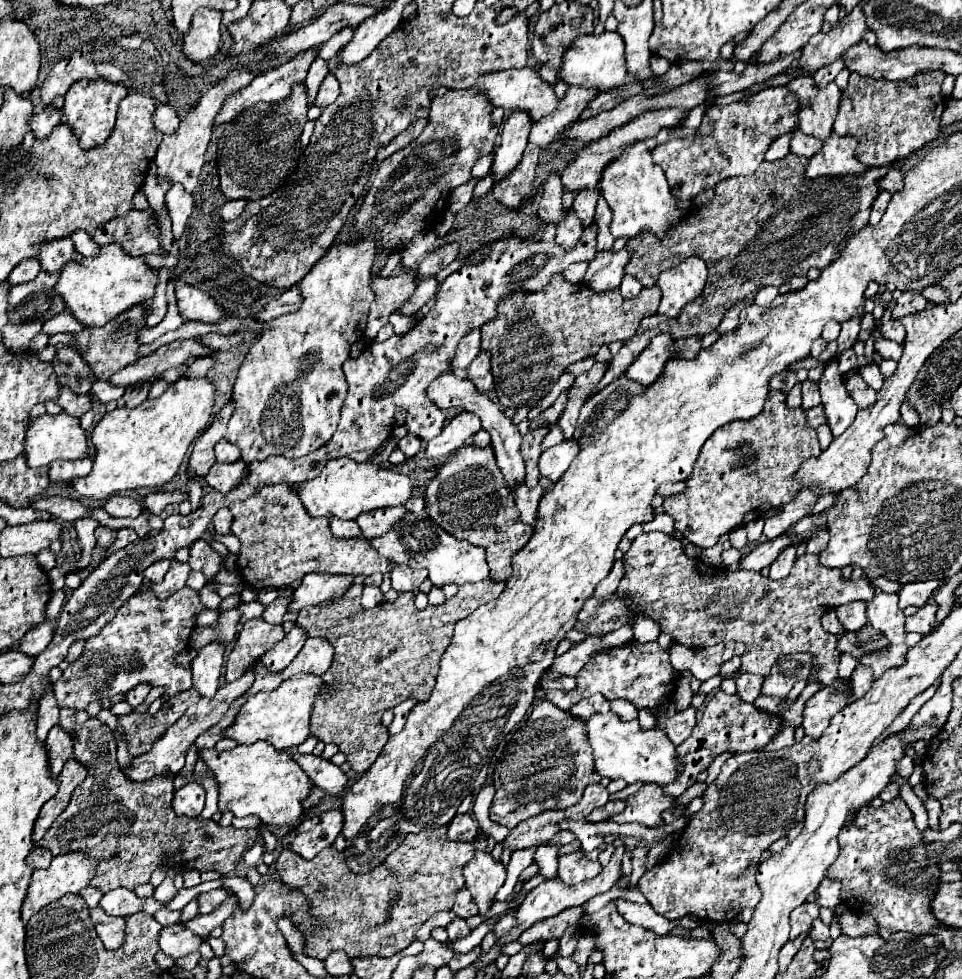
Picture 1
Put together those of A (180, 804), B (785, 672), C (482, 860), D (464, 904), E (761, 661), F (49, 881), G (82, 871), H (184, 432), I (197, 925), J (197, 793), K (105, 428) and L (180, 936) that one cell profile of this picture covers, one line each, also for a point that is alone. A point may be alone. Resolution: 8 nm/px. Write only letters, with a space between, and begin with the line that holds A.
A J
B
C
D
E
F G
H K
I
L

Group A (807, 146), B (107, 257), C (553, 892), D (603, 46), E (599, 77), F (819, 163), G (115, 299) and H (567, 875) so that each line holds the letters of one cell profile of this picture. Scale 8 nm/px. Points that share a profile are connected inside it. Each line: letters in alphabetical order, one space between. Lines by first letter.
A
B G
C
D E
F
H

